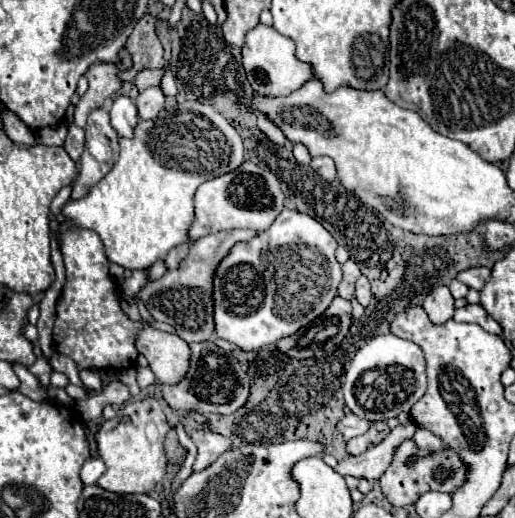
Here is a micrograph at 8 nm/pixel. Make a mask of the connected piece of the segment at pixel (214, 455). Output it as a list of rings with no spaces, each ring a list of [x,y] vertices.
[[[201,426],[191,434],[191,440],[197,446],[197,458],[193,464],[193,472],[201,472],[209,468],[223,452],[231,450],[231,440],[223,434],[213,432],[209,426]]]

